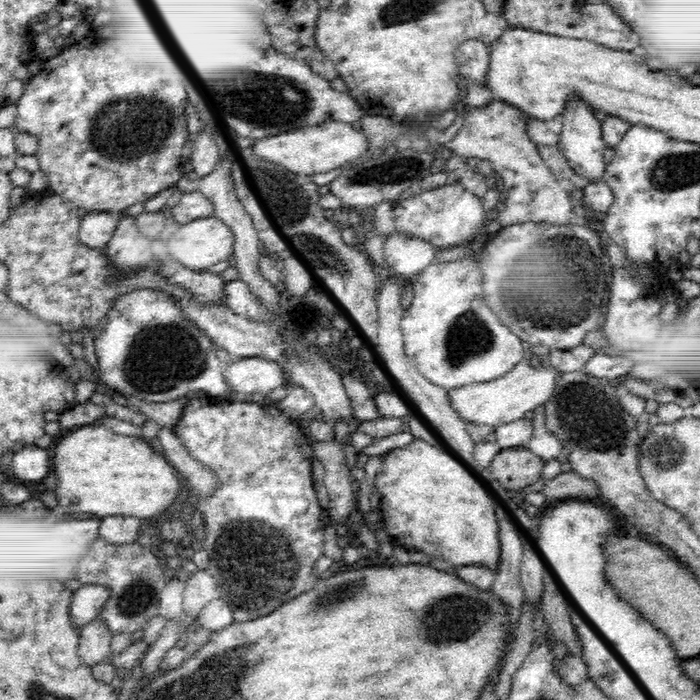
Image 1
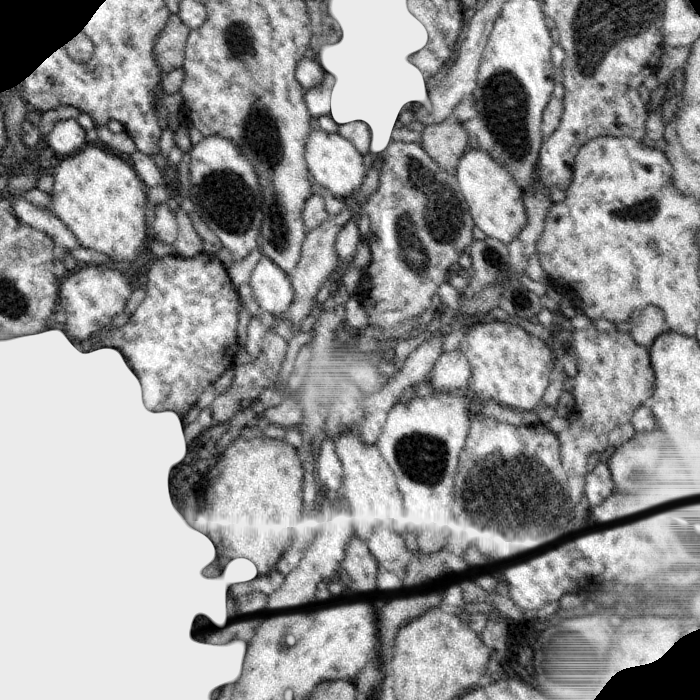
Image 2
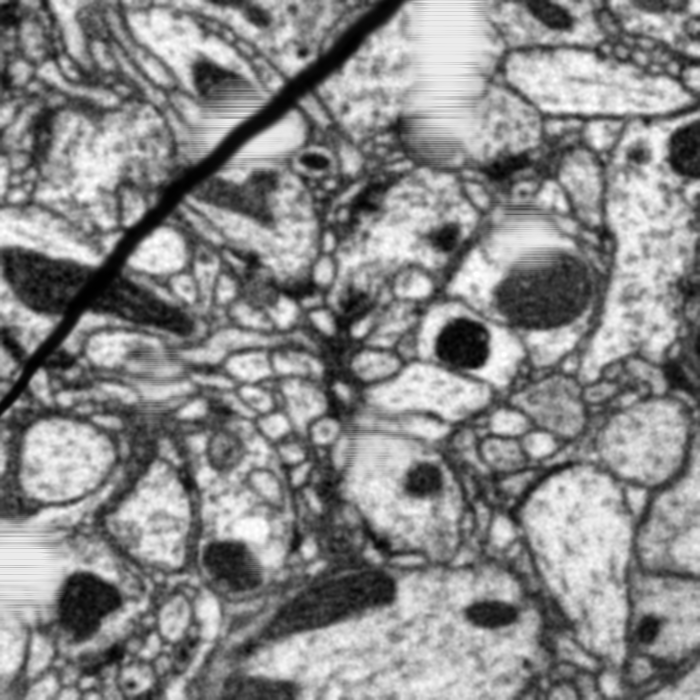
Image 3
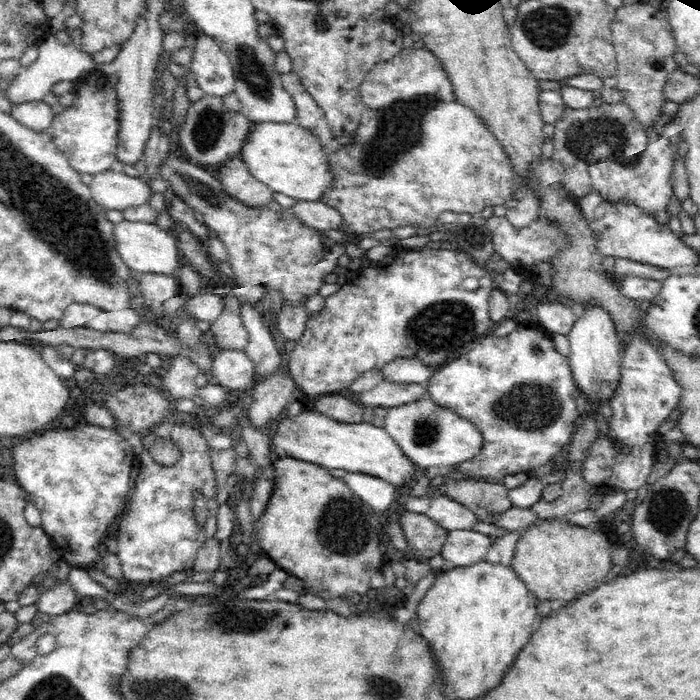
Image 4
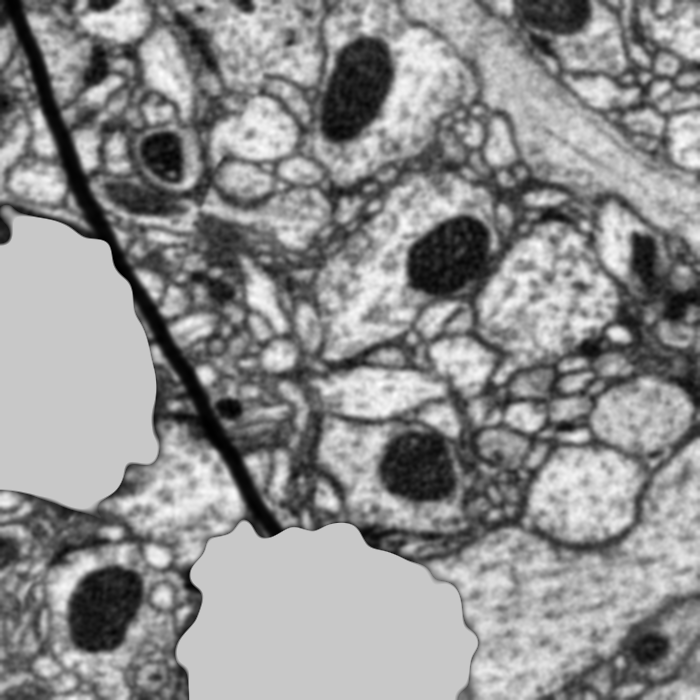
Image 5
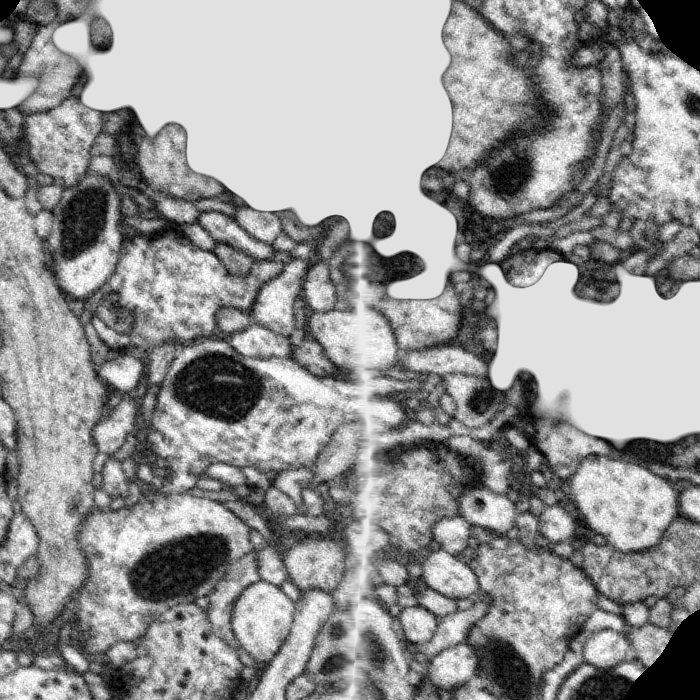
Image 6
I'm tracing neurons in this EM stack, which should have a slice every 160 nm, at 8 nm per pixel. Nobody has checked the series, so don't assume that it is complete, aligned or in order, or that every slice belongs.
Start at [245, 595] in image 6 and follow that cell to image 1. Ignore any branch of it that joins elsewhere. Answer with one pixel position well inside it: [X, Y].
[321, 148]

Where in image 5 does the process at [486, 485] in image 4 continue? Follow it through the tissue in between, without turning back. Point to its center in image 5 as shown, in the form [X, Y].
[531, 384]

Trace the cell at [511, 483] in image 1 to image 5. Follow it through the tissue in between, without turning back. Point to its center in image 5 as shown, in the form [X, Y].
[508, 448]

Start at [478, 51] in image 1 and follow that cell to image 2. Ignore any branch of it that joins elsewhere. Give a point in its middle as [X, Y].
[649, 324]

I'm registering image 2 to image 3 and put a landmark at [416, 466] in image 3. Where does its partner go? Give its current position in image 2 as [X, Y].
[284, 483]

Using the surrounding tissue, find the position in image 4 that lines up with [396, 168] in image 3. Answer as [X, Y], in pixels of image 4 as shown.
[437, 245]

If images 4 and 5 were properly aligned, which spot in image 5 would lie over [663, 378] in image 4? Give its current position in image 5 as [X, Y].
[692, 214]

